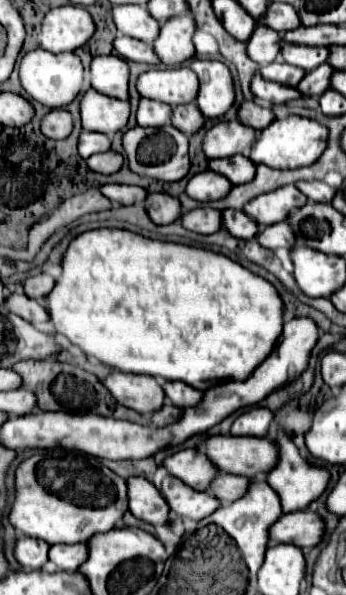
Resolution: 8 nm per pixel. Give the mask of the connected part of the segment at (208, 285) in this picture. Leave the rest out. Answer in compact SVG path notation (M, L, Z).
M99 228L69 242L61 276L45 296L55 332L63 334L85 356L133 374L179 380L197 390L225 380L245 380L273 350L283 330L283 302L261 276L211 250L151 240L117 228Z

